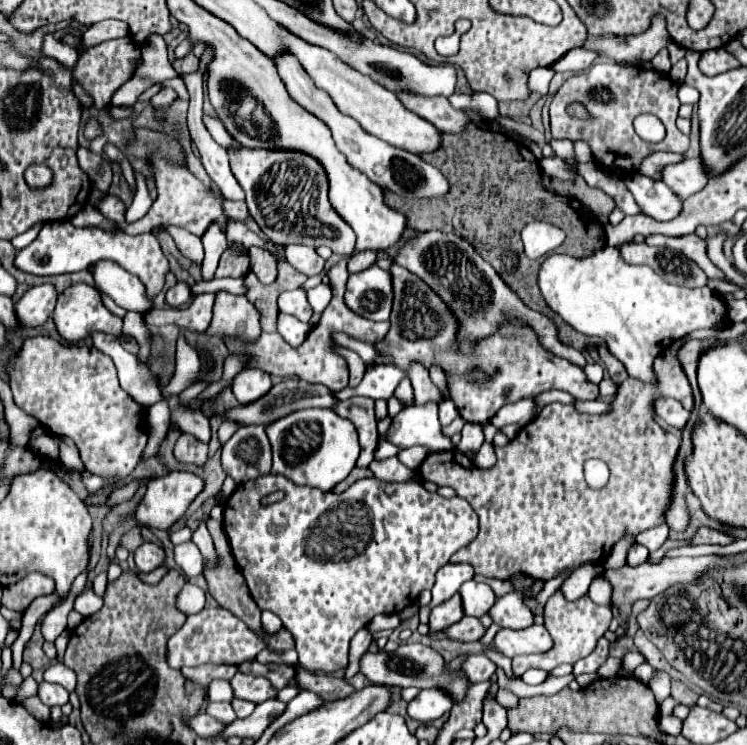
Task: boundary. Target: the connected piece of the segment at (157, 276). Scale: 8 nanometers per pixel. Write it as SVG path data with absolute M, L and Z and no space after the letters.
M53 221L53 223L45 225L31 245L17 251L15 267L19 271L31 273L31 275L47 277L47 275L63 275L63 273L83 271L99 259L115 261L125 271L137 275L145 283L147 295L151 299L163 289L165 273L169 271L167 257L161 253L161 247L151 233L133 237L133 235L119 233L119 231L109 233L99 227L69 227L67 221Z

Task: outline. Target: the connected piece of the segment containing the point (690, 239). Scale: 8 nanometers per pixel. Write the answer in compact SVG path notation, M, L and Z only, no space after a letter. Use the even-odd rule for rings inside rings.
M695 233L693 235L685 235L685 237L665 237L665 235L649 235L647 237L647 245L661 245L661 247L669 247L673 251L683 253L687 259L691 259L693 263L697 263L707 277L713 279L725 279L723 271L719 267L715 267L711 263L711 259L707 257L707 249L705 249L705 241L699 239Z

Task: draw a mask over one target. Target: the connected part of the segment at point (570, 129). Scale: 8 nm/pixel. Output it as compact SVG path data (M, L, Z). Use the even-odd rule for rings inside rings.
M597 63L589 71L567 79L553 95L551 133L553 139L585 141L591 147L595 161L599 161L601 165L613 165L613 159L619 157L619 167L633 171L651 153L685 153L689 149L689 137L685 137L675 125L679 105L681 103L677 99L677 87L673 87L673 83L667 77L655 75L653 69L639 69L637 65ZM571 103L583 103L589 113L589 119L581 121L571 117L567 113L567 107ZM641 113L651 113L661 119L661 123L667 129L667 137L661 143L647 143L639 135L635 135L633 119Z

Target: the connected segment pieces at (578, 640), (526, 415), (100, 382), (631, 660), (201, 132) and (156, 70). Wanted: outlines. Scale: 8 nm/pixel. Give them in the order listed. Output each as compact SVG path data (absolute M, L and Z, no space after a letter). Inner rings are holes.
M557 591L545 605L545 627L549 631L549 635L553 635L555 647L543 655L527 655L527 657L515 657L513 659L513 671L517 677L521 677L527 669L535 667L535 669L543 669L543 671L551 671L557 665L563 663L577 663L579 659L587 657L595 647L597 641L603 637L603 633L609 629L613 615L611 615L611 607L601 607L597 603L593 603L589 597L583 597L575 603L565 601L565 597L561 595L561 591Z
M527 397L527 399L521 399L517 403L511 403L511 405L505 405L503 409L499 409L499 413L495 415L495 419L491 419L491 423L497 429L511 425L511 423L525 427L525 423L529 423L535 417L537 417L537 401L535 401L535 397Z
M37 335L25 339L21 351L5 361L5 371L9 375L9 387L13 391L15 405L39 419L39 423L51 435L71 437L89 473L103 477L107 483L113 483L113 479L127 479L131 475L147 445L147 433L131 425L131 411L139 405L135 405L135 401L119 387L111 357L89 345L65 345L57 343L49 335Z
M629 651L629 653L625 653L623 663L625 663L625 671L629 671L629 673L625 673L625 677L631 677L633 671L635 671L635 667L641 665L643 661L645 661L645 657L643 657L639 651Z
M205 49L203 57L201 57L201 63L199 63L199 73L185 75L185 77L183 77L183 81L185 81L187 89L189 89L189 95L191 95L191 99L189 99L189 131L191 131L193 143L195 143L197 149L199 149L201 163L203 163L207 175L211 177L211 181L223 191L225 197L229 197L229 199L239 199L239 197L243 197L243 189L239 187L237 179L231 175L231 167L229 167L229 159L227 159L227 149L221 147L219 143L215 143L215 139L209 135L209 131L205 129L205 125L203 125L203 121L201 121L201 115L203 115L203 77L201 77L201 73L207 69L207 63L209 63L209 61L211 61L211 51Z
M151 35L149 41L141 49L143 63L133 75L131 81L127 81L113 99L113 105L133 105L137 103L139 95L147 91L149 87L163 83L167 79L179 77L179 73L173 69L173 65L167 59L167 45L161 35Z

